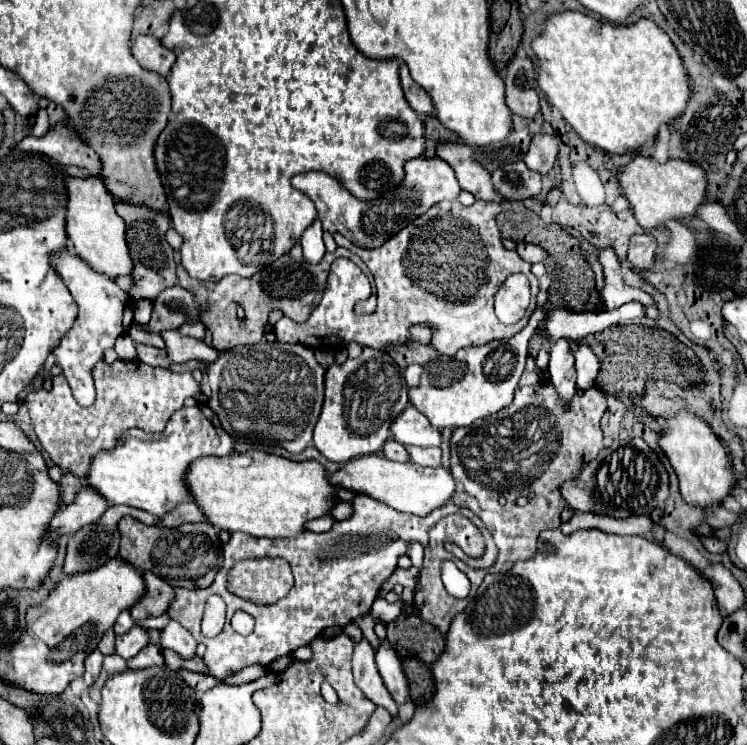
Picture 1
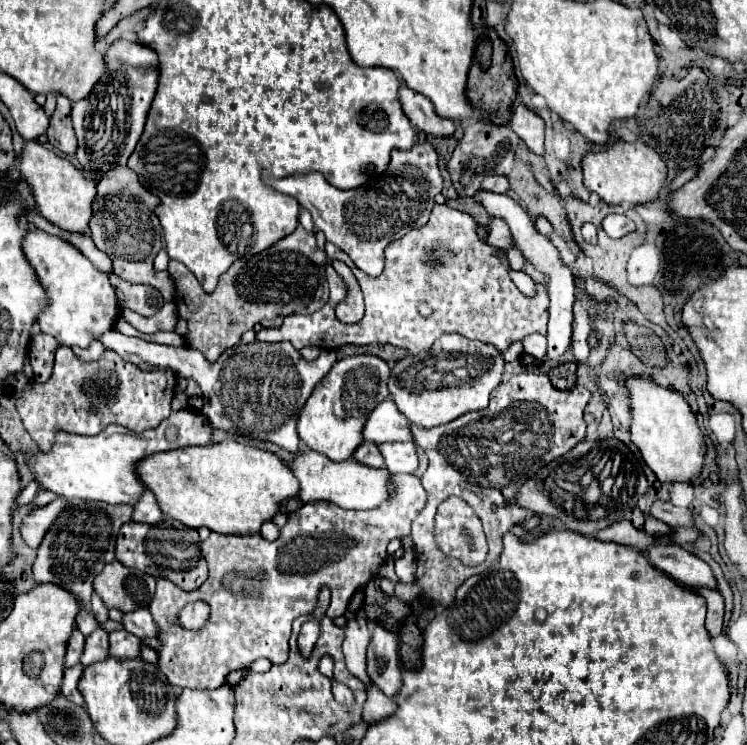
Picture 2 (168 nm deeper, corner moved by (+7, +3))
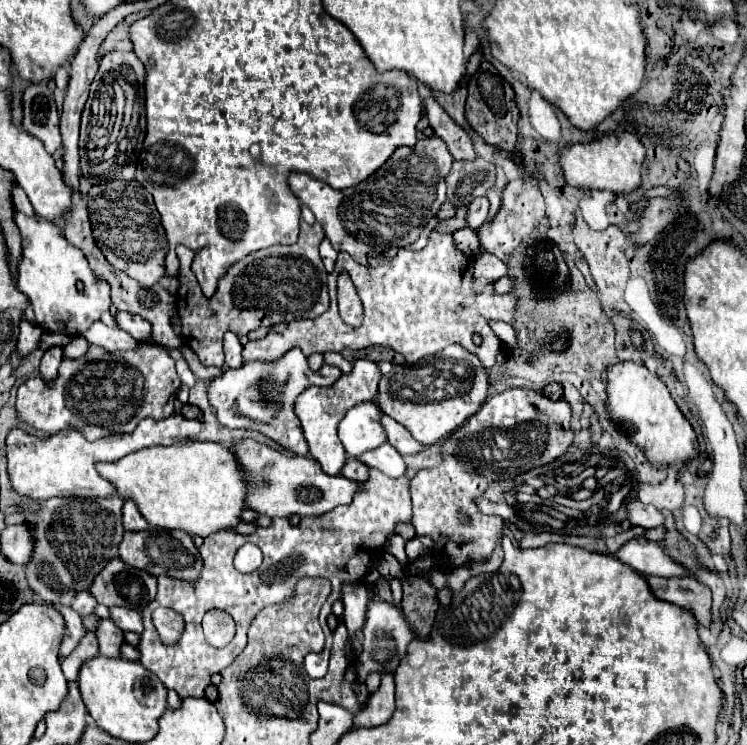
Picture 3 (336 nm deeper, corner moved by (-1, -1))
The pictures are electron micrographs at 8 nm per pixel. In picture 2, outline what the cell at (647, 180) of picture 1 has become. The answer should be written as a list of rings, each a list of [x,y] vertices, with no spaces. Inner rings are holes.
[[[616,140],[614,144],[608,144],[604,150],[588,152],[582,158],[582,174],[584,174],[584,186],[590,192],[596,192],[606,204],[644,204],[658,198],[660,188],[666,186],[666,164],[644,142],[624,142]]]

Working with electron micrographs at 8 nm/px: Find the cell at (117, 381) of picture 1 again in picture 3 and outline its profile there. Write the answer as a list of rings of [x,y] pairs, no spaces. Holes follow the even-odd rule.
[[[140,344],[134,352],[106,352],[104,348],[90,346],[88,354],[82,358],[62,358],[58,378],[52,386],[44,384],[40,376],[28,378],[18,388],[16,398],[16,414],[22,424],[32,426],[38,432],[44,432],[48,436],[58,434],[64,428],[74,428],[84,434],[86,440],[94,442],[98,438],[104,438],[112,432],[132,432],[136,424],[144,418],[162,420],[174,414],[174,400],[180,390],[180,378],[176,374],[176,362],[170,354],[160,350],[156,344]]]

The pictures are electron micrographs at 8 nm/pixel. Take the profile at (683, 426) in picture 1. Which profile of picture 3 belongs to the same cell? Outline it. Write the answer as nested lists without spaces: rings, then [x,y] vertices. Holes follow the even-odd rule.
[[[618,362],[608,368],[608,410],[618,422],[618,428],[644,452],[652,466],[684,466],[698,458],[698,436],[682,414],[666,384],[646,366],[634,362]]]

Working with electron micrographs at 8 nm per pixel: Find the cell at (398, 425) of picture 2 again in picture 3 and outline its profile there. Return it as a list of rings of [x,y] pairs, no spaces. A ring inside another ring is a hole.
[[[376,402],[354,406],[338,424],[338,436],[346,448],[348,458],[362,456],[362,452],[374,450],[388,442],[382,426],[382,410]]]

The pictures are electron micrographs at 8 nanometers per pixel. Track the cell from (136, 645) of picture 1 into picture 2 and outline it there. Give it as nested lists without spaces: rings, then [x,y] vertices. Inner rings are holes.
[[[96,628],[88,638],[86,638],[86,648],[82,652],[82,666],[90,666],[94,662],[106,660],[108,658],[108,632],[102,628]]]

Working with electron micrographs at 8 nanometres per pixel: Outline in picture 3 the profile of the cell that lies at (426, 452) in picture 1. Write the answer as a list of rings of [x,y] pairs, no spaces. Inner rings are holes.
[[[382,444],[374,452],[364,452],[360,456],[360,460],[366,466],[378,468],[380,472],[384,472],[386,476],[392,476],[392,478],[406,474],[406,462],[392,444]]]

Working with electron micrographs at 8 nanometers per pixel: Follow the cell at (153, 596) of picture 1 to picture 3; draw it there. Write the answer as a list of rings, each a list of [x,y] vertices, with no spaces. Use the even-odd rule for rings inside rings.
[[[114,558],[94,578],[90,592],[100,604],[142,610],[156,596],[156,578]]]

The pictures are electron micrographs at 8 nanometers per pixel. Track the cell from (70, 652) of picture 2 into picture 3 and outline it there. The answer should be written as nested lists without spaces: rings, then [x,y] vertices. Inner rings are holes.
[[[52,604],[52,606],[58,608],[66,620],[66,636],[64,636],[62,648],[60,648],[60,656],[66,658],[66,656],[70,656],[70,652],[74,652],[74,648],[78,648],[80,640],[86,636],[86,628],[82,624],[82,618],[72,608],[62,608],[62,604]]]

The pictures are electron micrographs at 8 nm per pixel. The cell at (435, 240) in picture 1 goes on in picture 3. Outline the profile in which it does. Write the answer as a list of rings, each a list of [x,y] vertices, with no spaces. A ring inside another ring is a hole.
[[[432,230],[428,236],[428,244],[412,252],[408,248],[398,248],[398,254],[382,266],[362,268],[352,260],[350,254],[340,252],[334,272],[328,276],[330,288],[330,310],[318,316],[316,320],[300,320],[290,322],[286,332],[268,332],[266,338],[248,342],[244,346],[244,360],[276,360],[284,356],[290,348],[300,348],[306,356],[314,352],[342,352],[342,350],[362,350],[368,346],[388,346],[400,352],[408,364],[418,362],[428,354],[436,354],[444,350],[448,344],[462,344],[470,352],[474,352],[488,368],[496,364],[496,356],[502,352],[502,340],[490,328],[490,320],[514,322],[518,296],[514,290],[506,294],[496,294],[494,284],[490,282],[484,292],[466,292],[464,282],[472,272],[474,282],[474,262],[464,256],[454,242],[452,232]],[[346,270],[358,290],[358,296],[364,304],[364,324],[360,328],[350,328],[342,324],[338,316],[338,300],[336,300],[336,276]],[[472,334],[480,334],[482,342],[476,344]]]

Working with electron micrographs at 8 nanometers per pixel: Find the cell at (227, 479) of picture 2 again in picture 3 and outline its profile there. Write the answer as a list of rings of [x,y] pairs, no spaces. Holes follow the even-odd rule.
[[[214,442],[144,448],[118,462],[98,464],[98,472],[118,488],[118,496],[136,500],[142,516],[154,528],[182,530],[202,538],[240,524],[240,514],[246,510],[246,494],[250,488],[234,450]]]

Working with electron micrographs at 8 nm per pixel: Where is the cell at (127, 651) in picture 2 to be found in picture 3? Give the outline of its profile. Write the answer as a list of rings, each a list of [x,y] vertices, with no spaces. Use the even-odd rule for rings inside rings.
[[[102,620],[96,630],[98,642],[100,642],[100,654],[118,658],[120,656],[120,646],[124,644],[124,632],[112,622],[112,620]]]

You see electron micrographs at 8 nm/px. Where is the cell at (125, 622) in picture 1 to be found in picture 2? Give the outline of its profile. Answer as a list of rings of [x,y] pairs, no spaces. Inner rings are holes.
[[[92,594],[92,614],[94,614],[94,618],[96,618],[98,622],[106,622],[106,620],[108,620],[108,610],[106,610],[106,606],[102,604],[102,600],[100,600],[98,594]]]

